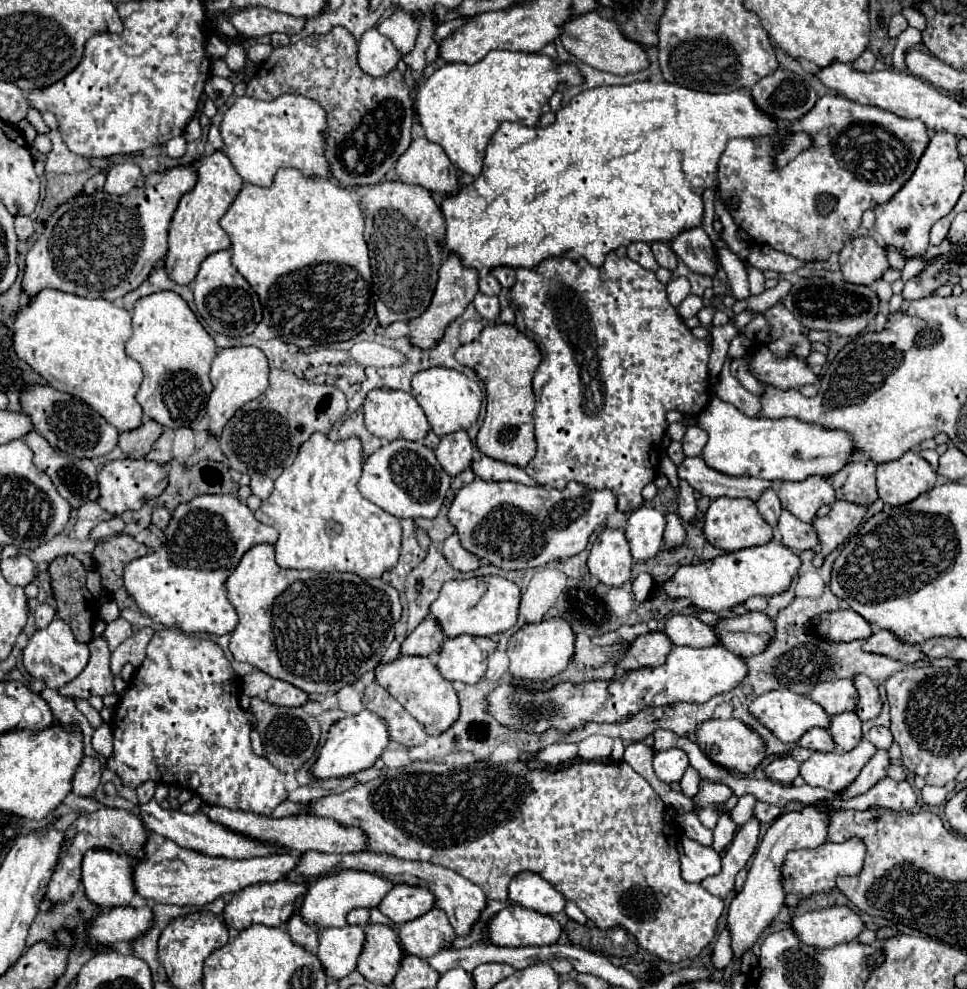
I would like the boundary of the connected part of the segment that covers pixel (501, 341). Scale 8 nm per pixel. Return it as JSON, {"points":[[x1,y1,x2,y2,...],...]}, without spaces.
{"points":[[493,324,485,326,477,340,463,344,455,352,455,358,457,362,473,368,485,382,487,414,477,434,477,448,489,458,525,468,537,452,533,426,535,396,531,390,533,372,541,364,541,352,537,344,525,338,525,334,511,324]]}

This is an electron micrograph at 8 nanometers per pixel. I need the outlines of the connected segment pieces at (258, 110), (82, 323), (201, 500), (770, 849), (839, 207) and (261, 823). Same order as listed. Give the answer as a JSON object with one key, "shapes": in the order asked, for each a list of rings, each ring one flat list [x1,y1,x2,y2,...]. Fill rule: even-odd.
{"shapes":[[[283,94,277,100,263,102,249,96,241,96,225,112,221,122,221,136,225,142,225,154,231,160,237,174,247,184,269,186,273,174,279,168,297,168,305,176,329,176,325,166,325,112,317,102]],[[41,290,35,298,31,298,31,302,25,308,13,314,11,330,15,354,23,362,27,362,39,376,43,376,49,386,81,398,119,432,133,430,141,424,143,410,135,402,135,392,139,390,143,372,141,366,125,354,125,342,131,338,131,314,123,310,121,299,113,302,103,298,89,300,61,290]],[[201,494,175,508,173,518,165,530,165,538,167,540,159,550,155,550,143,558,137,558,125,566,123,580,125,580,125,588,127,588,129,596,137,602,141,612,147,612,151,616,151,620,157,624,163,624,169,628,179,628,187,634,209,632,209,634,223,636,223,634,233,632,237,626,237,612,227,598,225,582,249,548,263,544,263,542,275,544,277,530,255,520,253,512,237,496]],[[805,806,803,812,787,812,769,826,769,830,765,832,765,836,753,856,753,864,747,874,743,890,733,898,733,902,729,906,727,926,731,930,731,946,733,946,735,956,743,956,757,942,757,938,765,930,765,926,773,918,777,918,779,910,783,908,783,904,785,904,783,864,785,864,787,852,817,848,823,842,827,842,827,816,817,806]],[[827,94,817,100,809,114,793,124,781,124,771,136,729,140,717,170,719,198,729,208,735,224,757,244,767,244,803,262,823,262,831,254,839,254,853,232,861,228,861,214,865,210,887,202,911,178,927,144,929,134,921,120,905,120,877,106,863,106,845,96],[797,132,807,132,813,144,783,168,777,166,775,162,783,150,783,140]],[[203,806,201,808,213,822,223,824,235,832,241,832,245,836,251,836,255,840,261,842,269,842,269,844,279,844,289,848,293,854,305,854,309,850,317,850,317,852,361,852,365,850,365,834,357,828,343,828,341,824,337,824,331,818,317,818,311,814,299,814,299,816,287,816,287,818,279,818,273,820,269,816,259,816,259,814,245,814,241,810,225,810,221,806]]]}

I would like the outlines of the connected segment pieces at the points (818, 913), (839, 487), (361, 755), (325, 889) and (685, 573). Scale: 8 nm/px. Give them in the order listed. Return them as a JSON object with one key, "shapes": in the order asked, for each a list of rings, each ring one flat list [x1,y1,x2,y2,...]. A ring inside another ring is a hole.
{"shapes":[[[831,906,793,916,791,930,807,946,833,948,843,942,853,942,863,930,863,922,847,906]],[[853,460,845,470,839,470,831,484,837,500,847,500,859,506,871,506,877,500,875,464,871,460]],[[363,710,355,716,347,716,331,726,327,740,319,752,319,758,311,768,311,774,317,780,327,780,327,778,343,778,359,770,371,768,381,756,381,752,387,748,387,744,389,744,389,730,383,718,379,718,369,710]],[[343,870,339,874,323,876,313,880,307,886,307,892,303,896,303,904,299,908,299,916,305,924,315,924,319,928,341,928,345,926,345,918,353,908,375,908,379,906,381,898,393,888,393,884,387,878,381,878,371,872,359,872,359,870]],[[769,542,765,546,753,546,753,548,729,552,709,562,681,566,677,574,665,584,665,592,669,594,669,598,675,600,689,598,693,602,693,608,697,610,723,612,743,604,751,596,773,596,785,592,799,564,801,562,793,550,785,548,783,544]]]}

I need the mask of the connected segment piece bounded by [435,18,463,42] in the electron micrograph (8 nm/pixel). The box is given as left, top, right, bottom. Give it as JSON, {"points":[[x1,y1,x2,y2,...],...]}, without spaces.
{"points":[[455,18,455,20,451,20,451,22,445,22,445,24,441,24,441,26,437,26,437,30,435,30,435,40,439,42,439,40,443,40,443,38,447,38,457,26,461,26,463,24,463,18]]}

